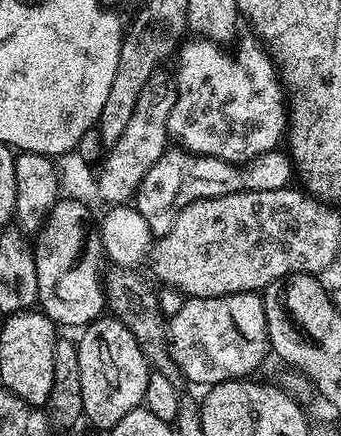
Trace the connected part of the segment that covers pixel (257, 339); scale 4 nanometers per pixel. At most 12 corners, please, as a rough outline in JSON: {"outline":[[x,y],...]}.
{"outline":[[262,295],[187,298],[169,316],[181,376],[253,376],[270,346]]}

